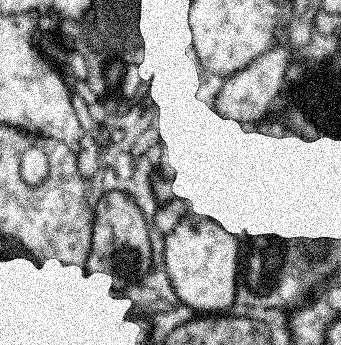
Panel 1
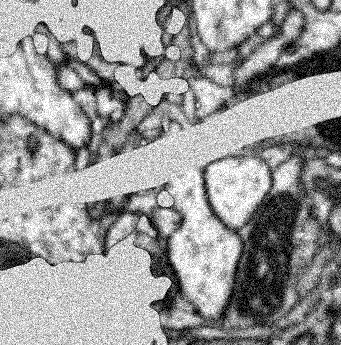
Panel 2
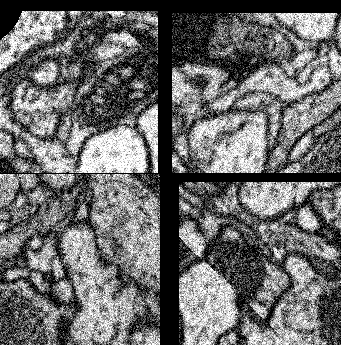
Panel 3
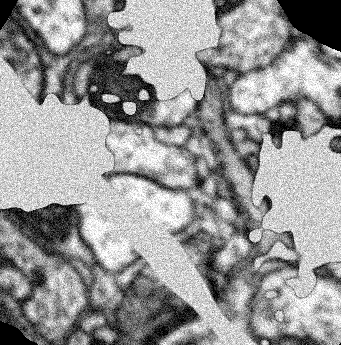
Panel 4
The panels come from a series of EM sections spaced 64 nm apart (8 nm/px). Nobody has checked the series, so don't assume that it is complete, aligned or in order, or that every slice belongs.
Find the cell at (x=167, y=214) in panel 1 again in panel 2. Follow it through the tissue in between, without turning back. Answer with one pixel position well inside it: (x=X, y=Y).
(x=167, y=220)

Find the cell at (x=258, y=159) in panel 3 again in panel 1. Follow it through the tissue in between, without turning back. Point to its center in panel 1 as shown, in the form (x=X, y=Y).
(x=231, y=22)

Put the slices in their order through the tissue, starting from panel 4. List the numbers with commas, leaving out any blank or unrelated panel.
4, 3, 2, 1

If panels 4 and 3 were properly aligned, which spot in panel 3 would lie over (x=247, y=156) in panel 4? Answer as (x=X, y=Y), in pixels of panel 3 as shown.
(x=21, y=255)

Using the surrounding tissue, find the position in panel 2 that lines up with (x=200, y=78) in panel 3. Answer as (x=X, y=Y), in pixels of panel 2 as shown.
(x=289, y=50)

